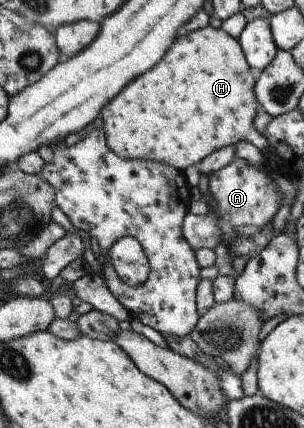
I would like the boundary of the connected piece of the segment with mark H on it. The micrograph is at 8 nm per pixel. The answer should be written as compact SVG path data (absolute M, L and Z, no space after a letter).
M207 26L180 35L176 45L168 49L168 55L164 55L156 67L128 83L128 87L101 107L99 112L106 145L117 158L160 162L182 171L221 147L246 140L263 154L269 153L267 162L270 167L282 165L282 159L271 151L267 139L253 128L253 117L258 109L253 94L255 77L237 39L228 36L221 28Z

